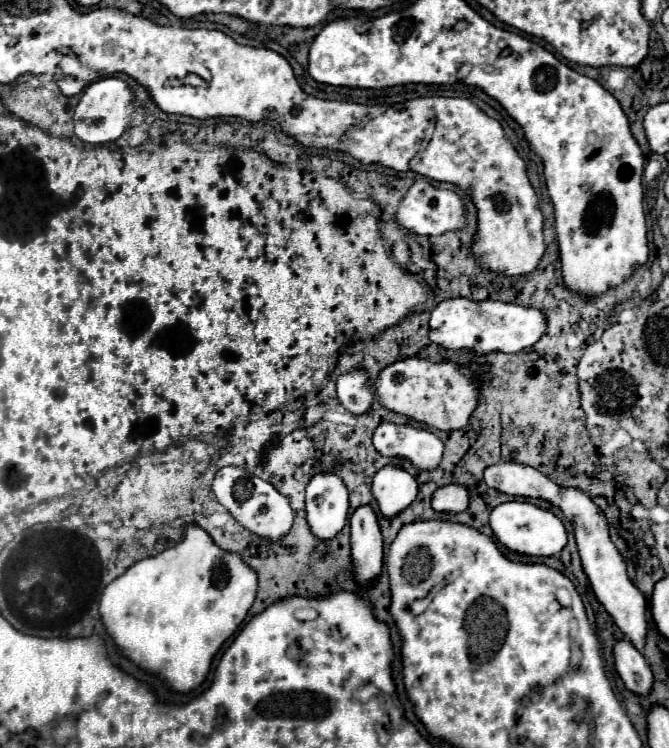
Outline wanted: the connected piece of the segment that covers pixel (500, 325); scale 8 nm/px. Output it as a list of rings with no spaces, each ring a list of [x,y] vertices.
[[[466,297],[444,299],[432,309],[430,341],[446,349],[470,349],[474,353],[504,351],[516,353],[532,347],[548,331],[548,321],[542,309],[524,307],[504,301],[472,301]]]

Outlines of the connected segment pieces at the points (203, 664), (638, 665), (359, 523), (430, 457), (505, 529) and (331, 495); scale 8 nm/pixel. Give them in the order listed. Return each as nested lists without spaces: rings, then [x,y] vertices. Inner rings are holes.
[[[196,523],[182,527],[182,537],[164,551],[136,561],[124,575],[114,579],[102,595],[100,617],[118,645],[118,649],[134,661],[138,667],[160,675],[170,689],[188,693],[196,689],[208,675],[210,663],[222,643],[234,635],[240,623],[246,619],[248,609],[254,603],[258,591],[256,571],[238,553],[224,551],[212,537]]]
[[[618,639],[614,643],[614,665],[630,691],[646,695],[648,689],[652,689],[652,671],[644,655],[628,639]]]
[[[360,505],[352,517],[352,559],[354,577],[358,585],[366,587],[372,579],[380,575],[382,569],[382,533],[378,525],[378,515],[370,505]]]
[[[382,421],[374,431],[374,447],[386,457],[410,459],[420,471],[434,469],[442,459],[442,441],[424,429]]]
[[[510,501],[510,503],[498,505],[490,515],[490,527],[506,549],[518,551],[524,555],[552,557],[552,555],[560,555],[560,551],[566,545],[564,523],[552,511],[542,509],[528,501]]]
[[[332,471],[316,473],[306,487],[306,517],[312,533],[332,539],[348,519],[348,489]]]

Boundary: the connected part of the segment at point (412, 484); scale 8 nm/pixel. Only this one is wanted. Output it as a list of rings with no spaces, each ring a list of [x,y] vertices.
[[[396,465],[382,467],[372,479],[372,493],[384,517],[394,517],[406,509],[418,493],[416,479]]]

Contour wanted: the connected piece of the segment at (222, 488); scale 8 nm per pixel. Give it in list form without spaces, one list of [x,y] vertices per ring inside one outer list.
[[[234,465],[222,467],[212,481],[212,491],[218,497],[218,501],[234,515],[234,519],[254,535],[266,537],[270,541],[278,541],[292,527],[294,515],[288,499],[274,485],[270,485],[268,481],[256,475],[250,475],[242,467],[234,467]]]

